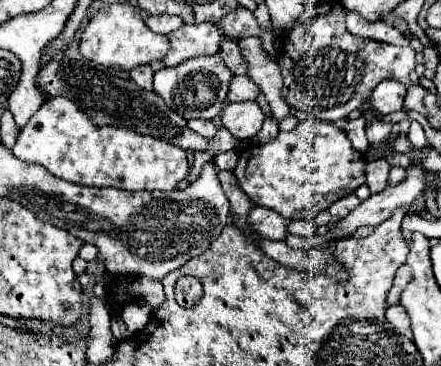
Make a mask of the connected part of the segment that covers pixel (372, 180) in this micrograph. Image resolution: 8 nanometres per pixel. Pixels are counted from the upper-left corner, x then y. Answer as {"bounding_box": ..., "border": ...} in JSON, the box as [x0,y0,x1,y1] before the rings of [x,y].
{"bounding_box":[365,160,391,192],"border":[[[383,160],[367,162],[365,176],[367,176],[367,186],[369,186],[371,192],[377,192],[377,190],[381,190],[381,188],[387,186],[389,170],[391,170],[391,166],[387,162],[383,162]]]}

